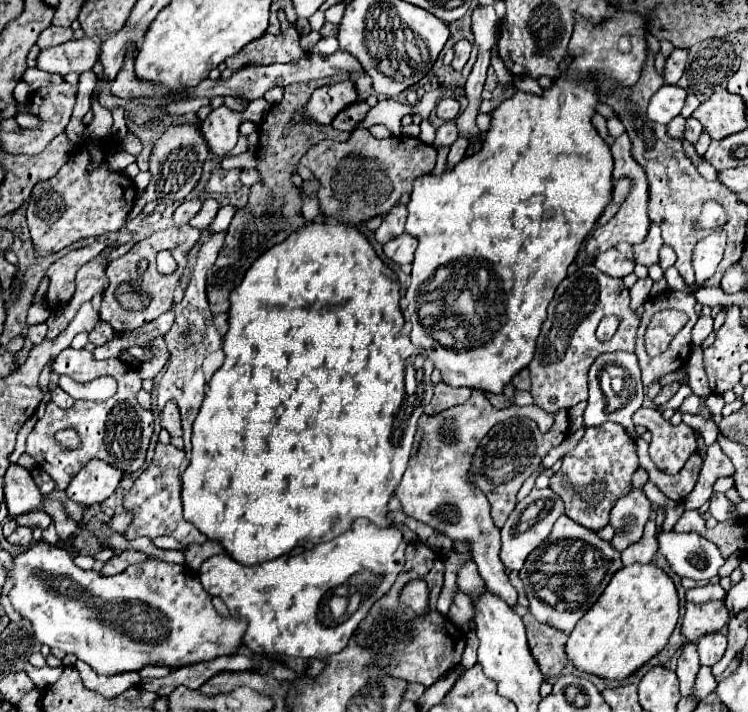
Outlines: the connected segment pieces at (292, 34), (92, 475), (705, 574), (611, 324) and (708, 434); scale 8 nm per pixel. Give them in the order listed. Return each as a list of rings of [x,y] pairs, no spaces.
[[[279,10],[281,20],[281,34],[263,34],[255,44],[249,44],[239,52],[239,56],[231,56],[231,60],[225,60],[225,64],[239,72],[247,64],[273,64],[273,62],[297,62],[305,56],[305,50],[299,46],[301,34],[297,32],[295,24],[287,22],[285,12]]]
[[[91,458],[69,482],[67,496],[77,504],[103,504],[119,486],[123,470],[107,464],[105,460]]]
[[[659,532],[659,552],[669,560],[673,572],[697,582],[709,582],[725,564],[721,550],[707,538],[689,532]]]
[[[605,316],[605,318],[601,320],[599,328],[597,328],[597,338],[599,338],[599,340],[609,340],[609,338],[615,334],[617,326],[619,326],[617,318],[613,318],[613,316]]]
[[[683,414],[683,422],[689,424],[693,430],[697,430],[703,436],[703,440],[705,440],[707,446],[711,446],[717,440],[717,436],[719,436],[719,430],[717,430],[717,424],[715,424],[713,416]]]

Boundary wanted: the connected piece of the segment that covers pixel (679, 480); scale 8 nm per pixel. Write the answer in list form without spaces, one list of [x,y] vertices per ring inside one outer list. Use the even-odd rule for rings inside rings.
[[[643,438],[637,440],[637,456],[639,456],[641,468],[647,470],[649,480],[671,500],[685,500],[687,498],[687,494],[693,490],[693,486],[697,482],[697,476],[699,476],[701,464],[703,464],[703,458],[699,454],[693,454],[675,476],[665,474],[651,462],[651,458],[647,454],[647,442]]]

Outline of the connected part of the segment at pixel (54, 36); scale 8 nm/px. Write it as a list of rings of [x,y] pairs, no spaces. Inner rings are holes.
[[[49,26],[41,32],[37,44],[39,48],[49,48],[49,46],[57,46],[63,44],[67,40],[73,38],[73,28],[57,28],[57,26]]]

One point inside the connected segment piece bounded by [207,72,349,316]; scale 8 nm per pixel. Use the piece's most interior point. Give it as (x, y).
(274, 209)

